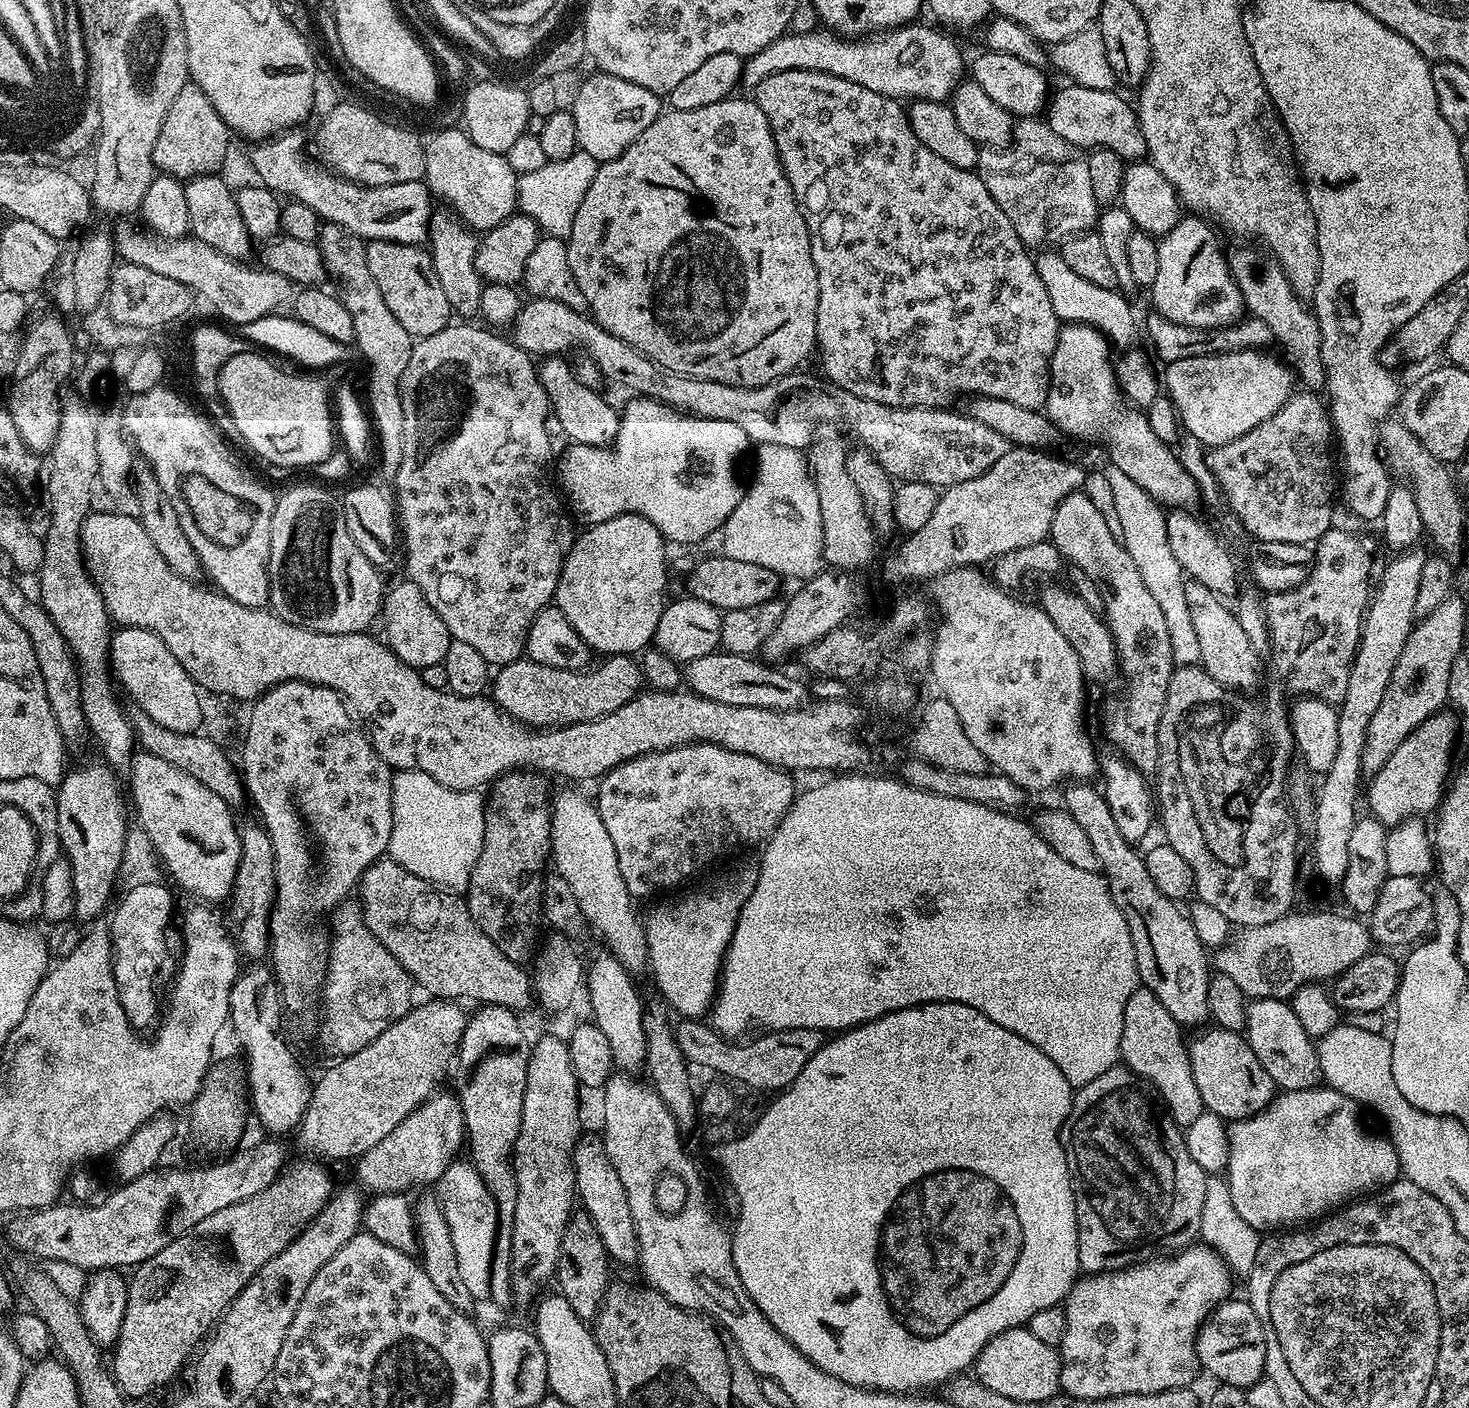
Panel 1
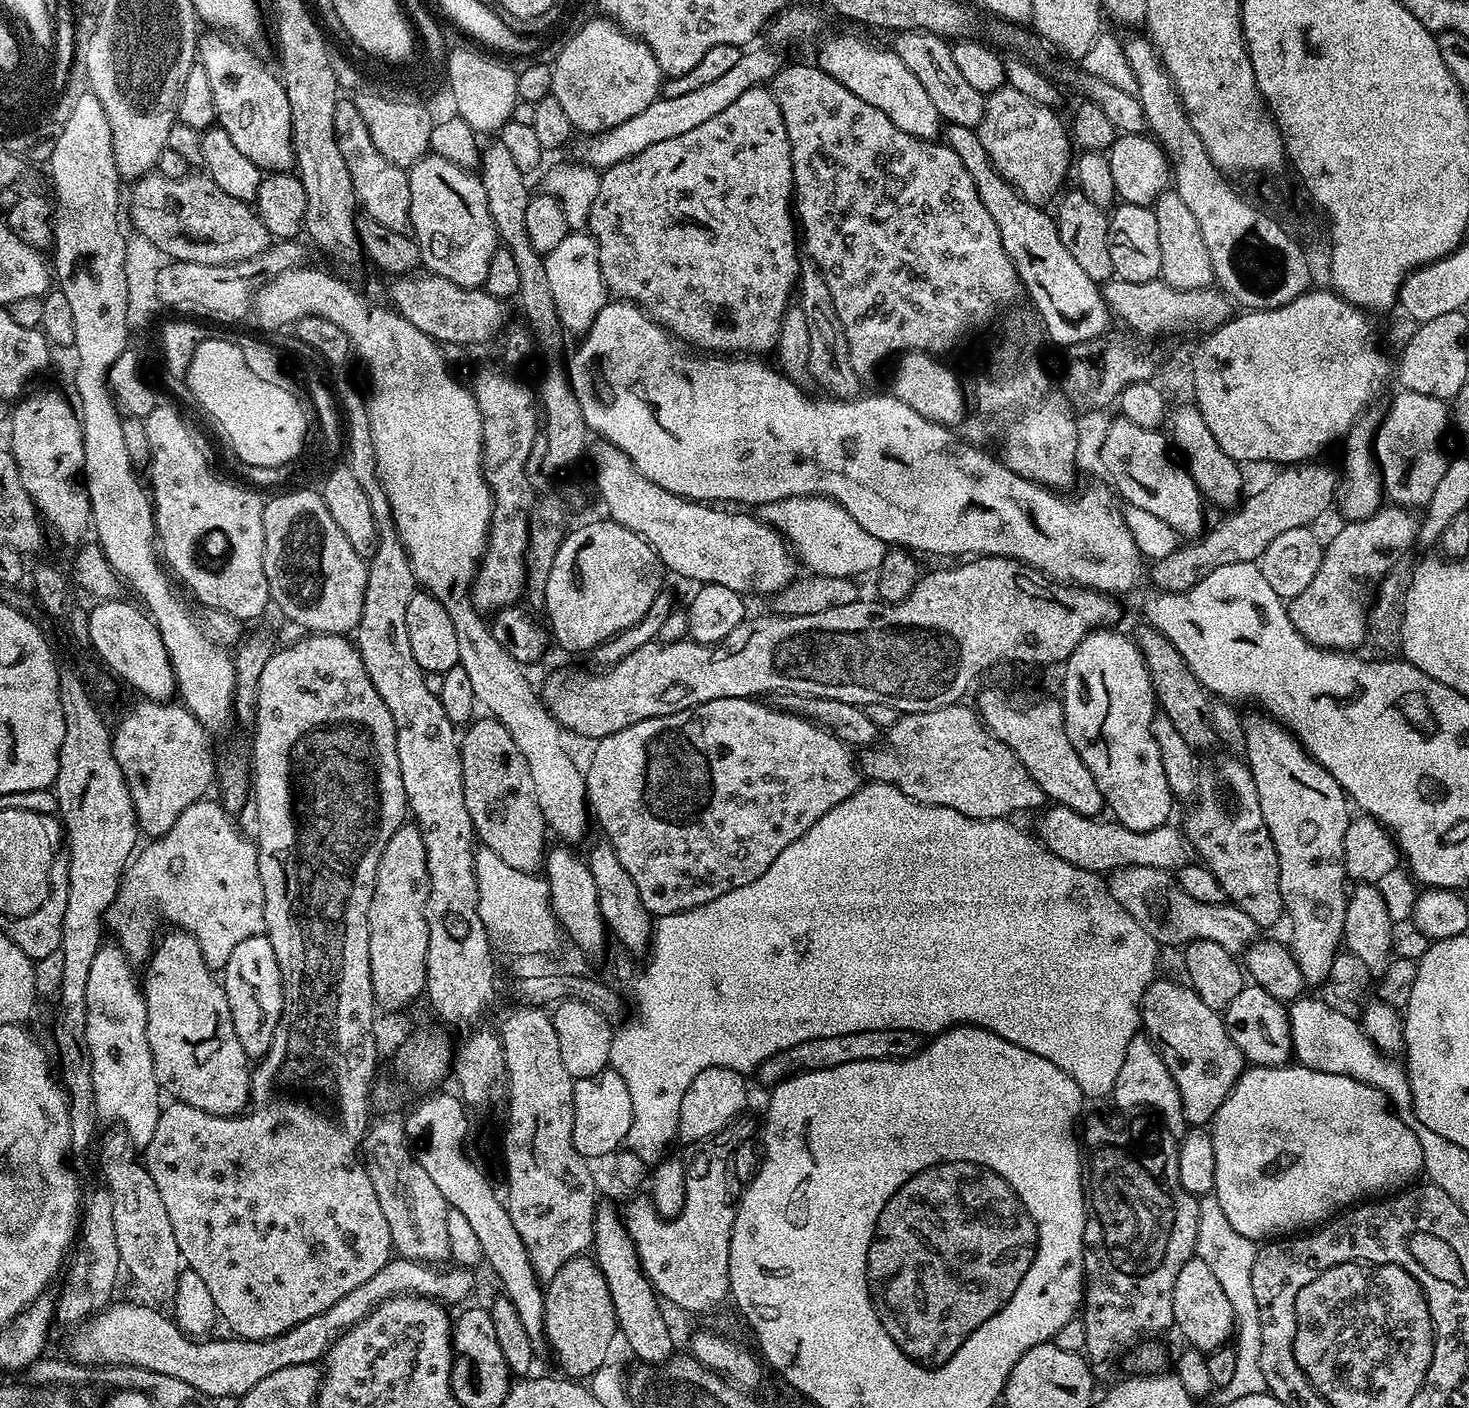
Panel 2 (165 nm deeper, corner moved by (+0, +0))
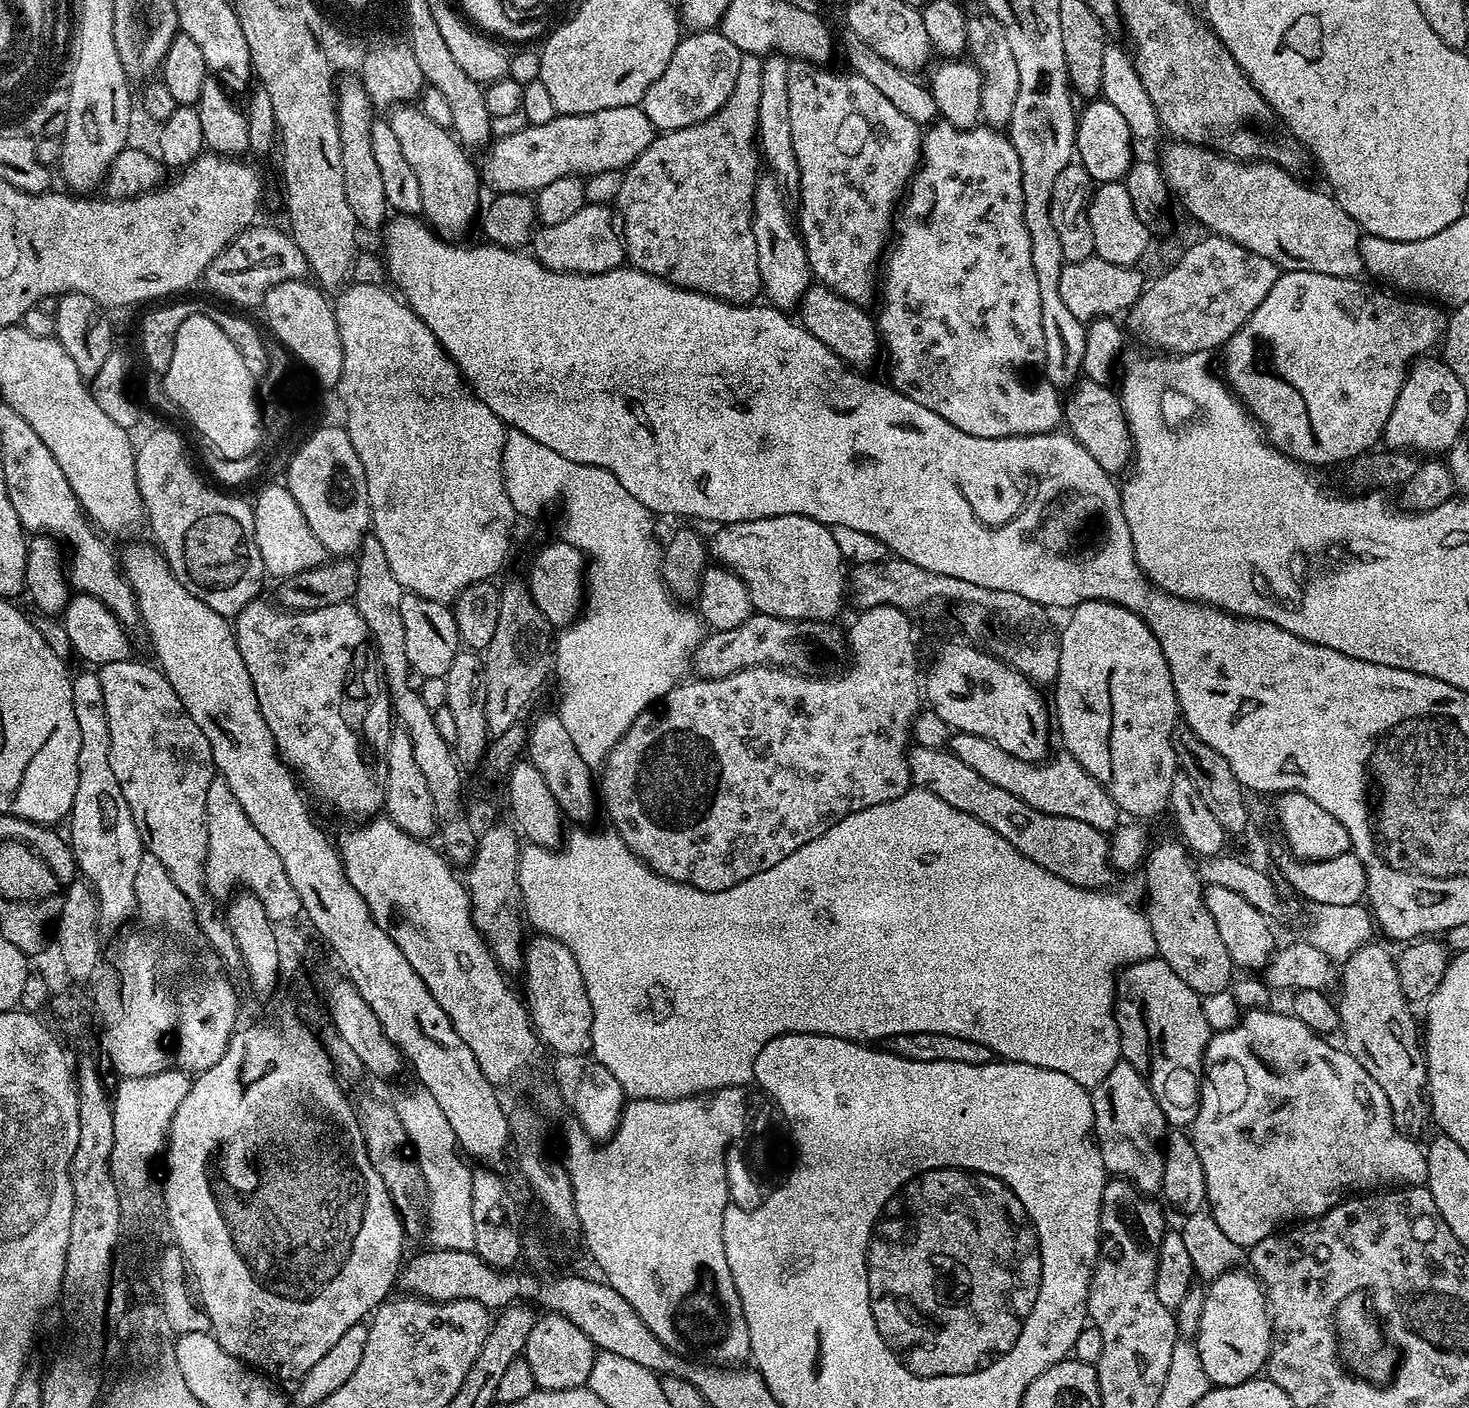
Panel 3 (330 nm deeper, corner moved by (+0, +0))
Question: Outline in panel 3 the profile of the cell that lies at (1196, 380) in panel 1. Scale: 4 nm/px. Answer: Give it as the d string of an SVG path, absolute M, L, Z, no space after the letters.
M1281 271L1274 286L1270 286L1270 294L1262 298L1262 304L1258 306L1258 310L1250 314L1248 321L1230 337L1228 343L1222 348L1222 353L1224 352L1223 379L1230 385L1240 403L1252 413L1252 419L1260 425L1268 443L1273 444L1279 452L1286 454L1291 460L1299 460L1305 466L1340 463L1343 465L1345 462L1351 462L1371 453L1381 443L1384 427L1390 418L1390 410L1394 410L1394 402L1398 402L1398 390L1402 390L1402 382L1408 377L1410 365L1421 354L1427 353L1424 352L1427 348L1432 348L1435 344L1437 347L1448 327L1448 316L1440 313L1443 311L1435 303L1424 298L1408 299L1395 291L1385 290L1375 283L1363 284L1362 281L1363 279L1351 276Z

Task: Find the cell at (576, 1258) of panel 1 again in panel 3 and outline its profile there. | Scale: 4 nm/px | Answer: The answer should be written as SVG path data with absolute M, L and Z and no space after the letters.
M549 1312L534 1322L522 1358L534 1374L537 1389L549 1392L585 1387L596 1361L596 1353L597 1349L590 1342L590 1338L586 1338L586 1334L582 1334L582 1330L578 1330L578 1326L570 1322L570 1318Z

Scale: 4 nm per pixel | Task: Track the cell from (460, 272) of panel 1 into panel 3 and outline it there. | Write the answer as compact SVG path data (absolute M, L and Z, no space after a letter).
M419 106L393 107L387 121L388 128L394 130L398 143L402 145L406 162L410 162L410 170L414 170L418 177L423 219L445 238L463 237L460 235L474 224L482 204L482 177L477 165L468 158L465 146L449 129L430 122Z

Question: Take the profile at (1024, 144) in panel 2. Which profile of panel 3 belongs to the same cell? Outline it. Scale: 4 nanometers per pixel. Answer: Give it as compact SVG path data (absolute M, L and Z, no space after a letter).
M987 14L967 17L968 46L972 52L971 59L980 69L983 78L980 91L980 115L985 125L997 130L1003 129L1010 122L1014 110L1014 98L1018 98L1018 65L1014 62L1014 54L1010 51L1010 42L1006 38L1006 30L1002 30L1002 22Z

